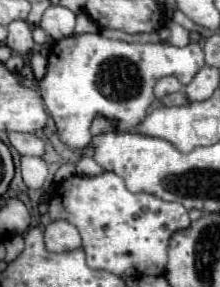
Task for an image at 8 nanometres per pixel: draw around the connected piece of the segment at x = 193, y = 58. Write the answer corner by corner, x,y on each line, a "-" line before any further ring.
79,34
79,36
67,36
57,40
49,48
49,66
45,78
39,82
39,92
43,96
43,102
53,116
57,124
57,132
61,140
73,148
85,148
91,142
89,126
95,116
109,116
117,118
119,126
125,130
133,130
141,124
141,120
147,116
149,106
153,102
153,86
163,76
175,76
181,80
181,84
189,84
193,76
203,68
203,50
197,42
189,42
183,48
177,48
167,42
149,42
149,44
133,44
133,42
121,42
121,40
109,40
101,34

